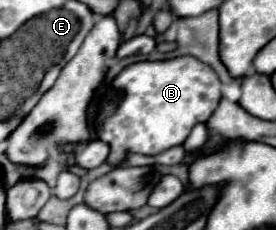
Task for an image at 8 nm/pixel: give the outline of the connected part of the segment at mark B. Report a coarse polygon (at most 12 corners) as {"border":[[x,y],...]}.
{"border":[[191,55],[139,61],[113,87],[99,139],[125,151],[183,145],[221,99]]}

